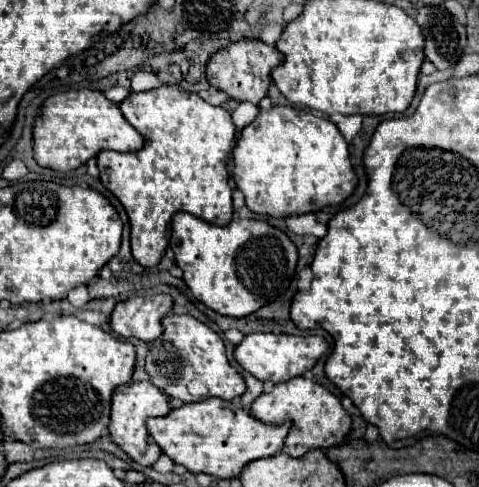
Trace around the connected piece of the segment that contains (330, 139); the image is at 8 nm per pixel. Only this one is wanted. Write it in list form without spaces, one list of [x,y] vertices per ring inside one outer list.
[[[294,106],[260,110],[256,120],[242,130],[232,160],[232,176],[246,198],[246,206],[256,214],[276,218],[340,204],[358,184],[350,164],[348,142],[338,126],[326,116],[316,116]]]

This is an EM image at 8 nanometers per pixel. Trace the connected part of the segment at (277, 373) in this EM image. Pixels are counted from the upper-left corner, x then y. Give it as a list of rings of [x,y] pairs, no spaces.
[[[256,332],[256,334],[244,336],[244,340],[234,350],[234,358],[254,378],[264,382],[270,380],[278,384],[278,382],[286,382],[296,376],[302,376],[306,370],[312,370],[318,358],[326,350],[328,350],[328,342],[322,336],[290,336],[290,334]]]

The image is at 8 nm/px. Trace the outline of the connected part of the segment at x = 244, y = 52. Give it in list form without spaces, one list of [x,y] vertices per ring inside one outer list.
[[[242,38],[234,44],[230,44],[228,48],[218,50],[210,58],[210,62],[206,66],[206,78],[214,88],[226,92],[236,102],[248,100],[252,104],[258,104],[268,94],[268,86],[272,84],[270,74],[278,64],[282,64],[282,60],[284,60],[282,54],[274,46],[268,46],[256,38]]]

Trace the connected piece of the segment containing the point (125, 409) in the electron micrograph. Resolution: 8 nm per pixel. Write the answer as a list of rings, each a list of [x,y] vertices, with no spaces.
[[[150,380],[122,384],[112,394],[112,418],[108,426],[110,436],[132,460],[136,460],[142,466],[152,466],[160,458],[162,450],[158,448],[158,444],[154,444],[154,440],[150,440],[150,434],[146,432],[146,420],[152,416],[166,416],[168,412],[168,396],[160,388],[150,384]]]

